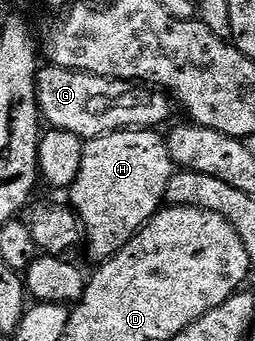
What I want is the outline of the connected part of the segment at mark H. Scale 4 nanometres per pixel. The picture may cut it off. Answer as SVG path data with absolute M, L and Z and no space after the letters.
M125 130L111 132L85 143L82 170L78 170L78 178L70 189L70 207L82 225L90 255L107 258L120 252L122 246L126 246L126 242L130 242L130 238L134 238L165 203L166 186L172 177L174 165L165 137L160 134L156 130Z

